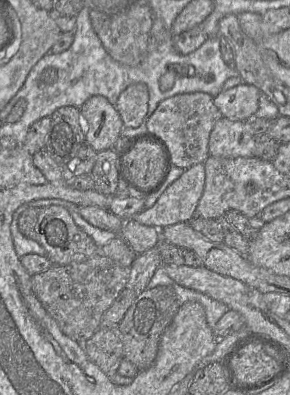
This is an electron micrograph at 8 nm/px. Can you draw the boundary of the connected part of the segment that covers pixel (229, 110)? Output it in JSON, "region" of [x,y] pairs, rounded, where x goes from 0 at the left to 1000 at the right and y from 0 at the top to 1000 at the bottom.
{"region":[[[845,208],[738,246],[738,263],[769,296],[803,304],[866,304],[893,271],[900,230]]]}

